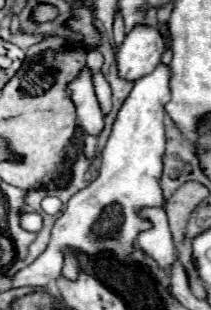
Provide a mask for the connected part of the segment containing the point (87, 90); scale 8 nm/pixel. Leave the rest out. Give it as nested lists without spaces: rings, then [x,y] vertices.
[[[84,69],[70,85],[68,91],[76,103],[76,113],[78,113],[78,125],[86,135],[98,137],[104,129],[104,119],[94,95],[90,71]]]

